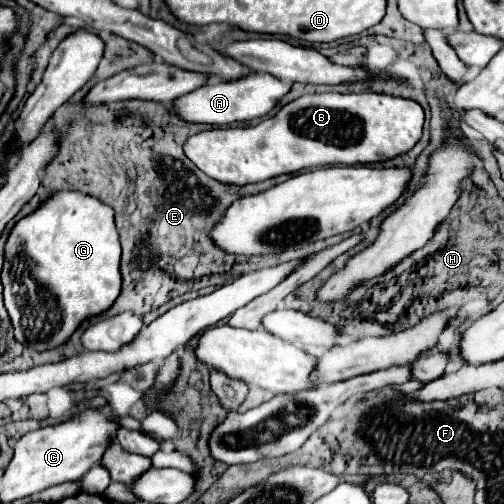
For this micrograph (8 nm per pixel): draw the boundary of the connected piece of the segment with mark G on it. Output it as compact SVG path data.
M63 190L51 196L41 208L19 220L5 244L5 264L1 272L5 308L15 328L15 340L31 350L45 352L63 346L71 334L91 316L111 308L121 292L121 246L113 224L113 210L81 192Z

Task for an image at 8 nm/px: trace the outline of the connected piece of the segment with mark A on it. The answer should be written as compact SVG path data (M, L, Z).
M249 72L243 76L243 80L211 80L209 84L189 92L187 96L181 96L175 100L173 110L189 122L205 122L205 124L231 124L231 122L245 122L253 118L261 118L269 114L275 104L291 92L291 84L275 80L275 76Z

